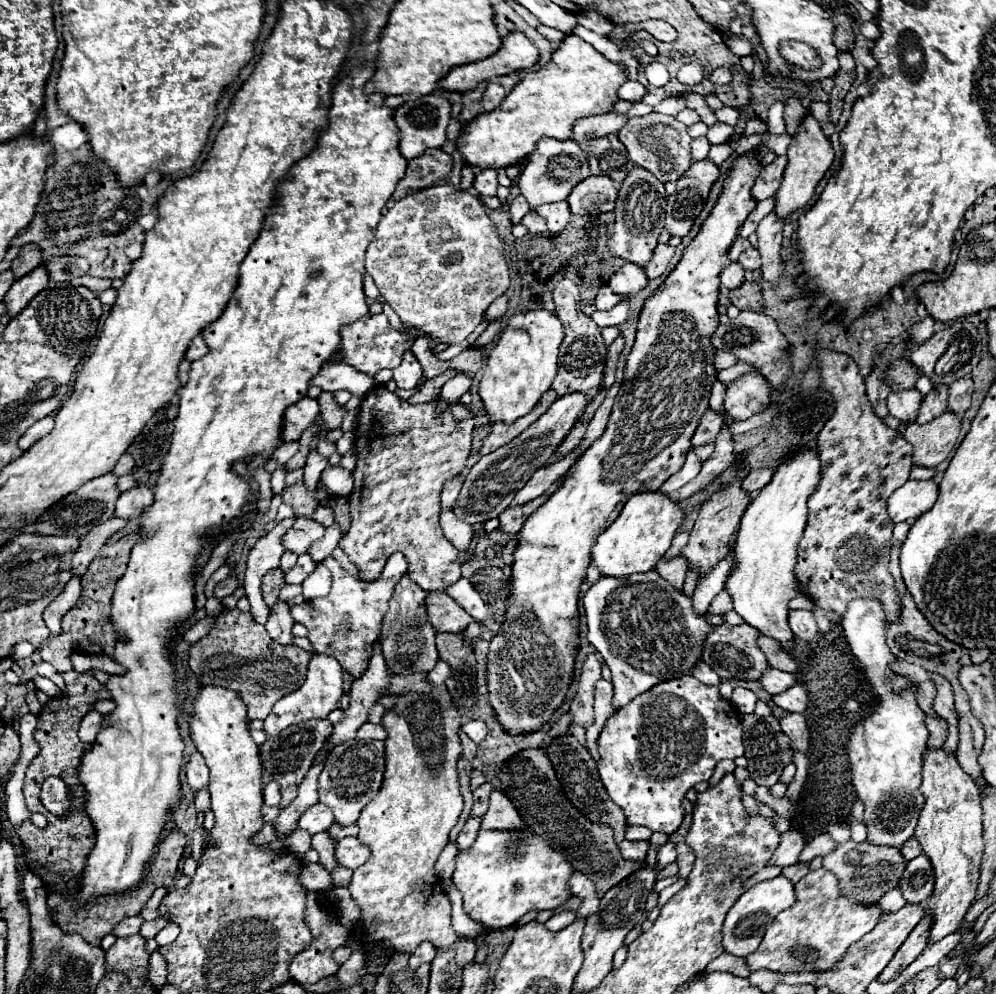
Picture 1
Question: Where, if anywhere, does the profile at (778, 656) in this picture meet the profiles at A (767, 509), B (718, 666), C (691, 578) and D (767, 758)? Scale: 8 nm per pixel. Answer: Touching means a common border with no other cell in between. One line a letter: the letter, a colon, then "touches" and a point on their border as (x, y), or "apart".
A: touches (777, 641)
B: touches (762, 650)
C: apart
D: apart

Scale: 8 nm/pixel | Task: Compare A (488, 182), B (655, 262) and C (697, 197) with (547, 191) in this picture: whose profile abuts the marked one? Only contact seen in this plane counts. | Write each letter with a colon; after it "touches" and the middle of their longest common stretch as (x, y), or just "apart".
A: apart
B: apart
C: apart

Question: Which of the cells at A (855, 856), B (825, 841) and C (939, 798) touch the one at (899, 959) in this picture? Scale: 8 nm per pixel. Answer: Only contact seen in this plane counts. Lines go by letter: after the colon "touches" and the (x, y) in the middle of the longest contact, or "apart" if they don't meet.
A: apart
B: apart
C: touches (931, 924)

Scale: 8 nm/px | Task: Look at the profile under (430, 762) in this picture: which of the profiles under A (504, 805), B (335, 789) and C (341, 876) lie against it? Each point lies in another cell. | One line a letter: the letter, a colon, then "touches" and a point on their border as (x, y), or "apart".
A: apart
B: touches (380, 785)
C: touches (350, 879)

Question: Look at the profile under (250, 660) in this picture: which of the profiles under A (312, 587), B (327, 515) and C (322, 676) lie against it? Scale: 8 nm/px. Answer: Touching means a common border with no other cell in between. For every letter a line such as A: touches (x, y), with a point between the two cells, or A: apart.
A: apart
B: apart
C: touches (293, 690)

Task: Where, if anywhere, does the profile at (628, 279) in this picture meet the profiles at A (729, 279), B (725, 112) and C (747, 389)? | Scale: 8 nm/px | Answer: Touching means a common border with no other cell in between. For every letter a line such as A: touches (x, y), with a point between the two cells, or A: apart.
A: apart
B: apart
C: apart

